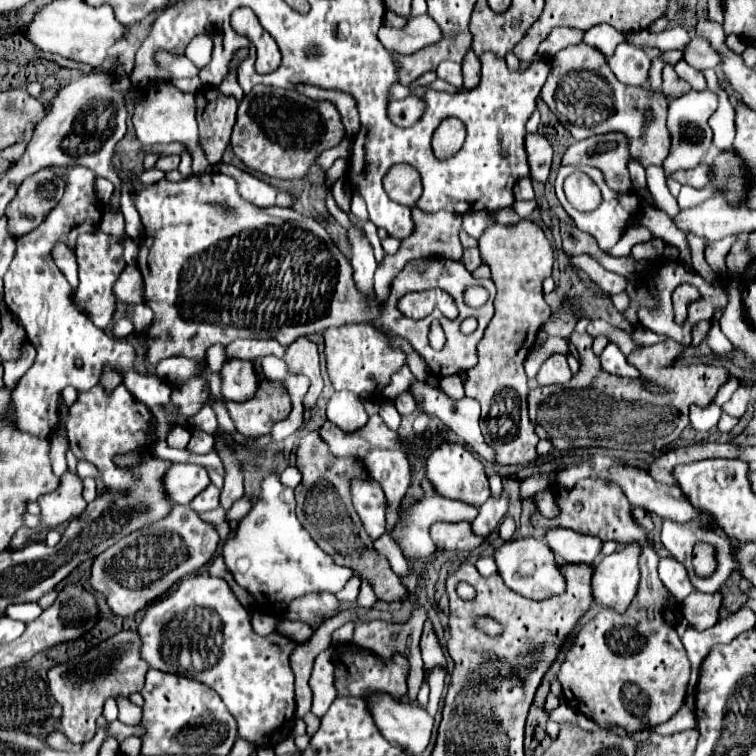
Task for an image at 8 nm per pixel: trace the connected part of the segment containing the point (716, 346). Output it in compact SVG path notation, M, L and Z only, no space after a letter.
M718 308L715 310L713 316L713 325L707 336L707 342L712 352L717 356L725 356L733 349L733 344L728 338L721 332L720 318L724 314L724 309Z

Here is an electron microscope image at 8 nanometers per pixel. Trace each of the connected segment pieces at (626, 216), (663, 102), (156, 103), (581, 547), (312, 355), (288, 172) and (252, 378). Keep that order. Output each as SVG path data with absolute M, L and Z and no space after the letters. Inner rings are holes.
M561 166L561 168L559 168L559 174L557 174L557 182L555 182L557 198L559 198L561 206L565 208L565 212L573 218L573 222L577 224L577 228L579 228L579 230L589 228L589 234L597 240L599 248L607 252L619 241L621 234L623 234L623 230L637 218L637 212L639 212L639 200L637 200L635 194L625 194L625 196L621 196L621 194L613 194L613 190L609 192L607 186L601 186L601 196L603 196L601 206L599 206L597 210L593 210L593 212L579 212L579 210L575 210L575 208L567 202L565 192L563 192L563 180L565 180L569 174L573 174L575 170L581 170L581 172L589 174L591 180L593 180L595 184L605 184L603 178L601 178L601 172L599 172L597 168L593 168L593 166Z
M575 44L569 46L565 50L561 50L559 54L553 56L553 74L555 72L565 72L565 76L561 74L559 82L557 78L549 78L541 98L543 102L551 108L551 112L555 112L557 116L563 116L563 120L567 122L567 126L571 128L571 134L577 140L589 138L593 134L607 134L609 130L619 130L629 138L629 150L631 150L631 158L639 160L645 168L649 164L657 164L661 166L661 162L665 160L667 152L669 152L669 132L665 130L665 114L667 114L667 98L661 92L649 92L645 88L635 88L635 86L625 86L621 82L617 82L617 78L611 74L605 56L595 50L593 46L587 44ZM567 78L575 78L575 92L569 96L565 90L567 88ZM577 80L579 80L579 88L577 88ZM571 100L577 102L571 104ZM651 108L655 118L653 122L645 124L643 112Z
M167 82L149 86L145 92L139 92L137 96L141 98L141 104L135 108L135 114L133 114L137 138L141 136L143 138L141 142L145 146L181 142L193 158L193 166L191 166L193 174L201 176L201 174L209 172L211 164L207 162L205 152L201 150L201 144L199 144L199 132L197 132L197 122L195 122L195 96L179 92L175 86L171 86Z
M551 528L545 532L545 540L553 554L569 564L593 562L601 550L601 540L589 534L577 534L569 528Z
M297 338L285 352L283 356L289 374L303 374L309 378L309 390L303 396L303 408L305 412L313 410L317 404L317 398L323 390L323 380L321 380L321 372L319 372L319 354L317 354L317 346L315 342L307 340L307 338Z
M255 86L239 104L231 134L233 154L251 170L279 180L299 180L315 164L317 156L337 146L345 136L339 110L323 100L311 100L297 90Z
M227 360L221 368L221 390L225 400L245 402L253 398L259 386L257 366L243 360Z

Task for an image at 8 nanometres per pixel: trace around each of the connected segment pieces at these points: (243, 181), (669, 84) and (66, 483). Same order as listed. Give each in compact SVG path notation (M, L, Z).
M217 164L217 172L235 178L239 196L247 202L253 202L255 206L291 206L291 202L293 202L293 198L285 190L275 190L273 186L257 180L255 176L243 172L235 166Z
M667 64L662 70L662 85L661 92L667 96L667 98L677 98L677 96L683 96L685 92L689 92L689 84L681 78L677 78L677 74L673 72L673 66Z
M65 472L59 490L55 490L53 494L45 494L39 500L41 528L57 528L59 524L77 518L77 514L83 514L87 502L83 500L81 490L83 490L81 478Z

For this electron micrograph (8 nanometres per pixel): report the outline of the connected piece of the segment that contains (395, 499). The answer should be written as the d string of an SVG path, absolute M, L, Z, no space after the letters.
M369 450L365 460L365 468L369 474L381 484L385 496L387 496L387 528L393 528L397 522L397 506L401 504L401 498L405 496L405 490L411 482L411 470L405 454L401 450Z

